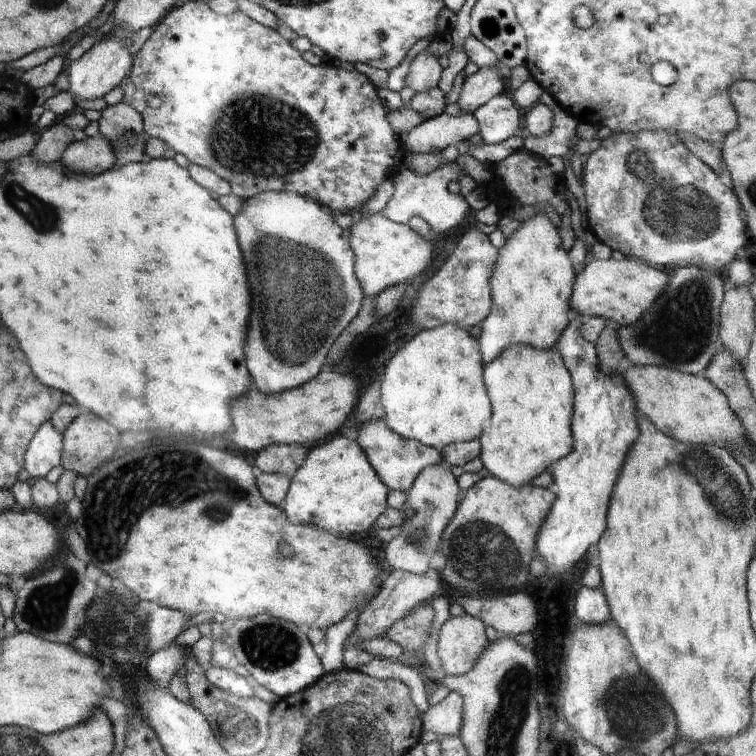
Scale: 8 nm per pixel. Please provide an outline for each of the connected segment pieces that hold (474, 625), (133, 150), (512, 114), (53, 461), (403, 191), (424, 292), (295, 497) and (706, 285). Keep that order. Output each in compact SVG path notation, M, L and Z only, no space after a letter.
M466 613L448 618L440 628L437 643L444 675L470 671L487 644L486 626L479 618Z
M122 101L108 105L98 122L99 134L111 141L118 156L115 167L149 159L145 154L145 142L149 136L145 133L142 117L135 108Z
M498 95L480 105L473 115L479 122L479 135L484 144L500 144L510 137L522 135L518 108L511 99Z
M50 421L44 423L28 446L25 460L31 481L44 479L52 468L63 464L63 433Z
M453 160L424 176L404 166L391 176L395 186L394 194L380 213L395 223L403 225L407 225L412 216L421 216L430 224L435 235L439 232L446 232L460 224L471 209L462 195L455 195L449 191L449 184L458 181L462 174L468 173Z
M477 227L469 229L458 242L456 252L452 252L440 270L417 292L409 315L413 327L433 329L448 323L468 330L480 325L492 308L490 283L497 256L498 249L490 243L487 234Z
M344 436L309 447L302 466L291 479L285 474L259 471L256 478L264 500L283 509L292 524L318 526L346 538L369 531L387 507L389 488L376 474L362 447Z
M686 265L669 271L667 287L636 323L617 327L621 351L634 365L658 365L704 376L713 356L723 348L719 340L719 310L726 285L720 272Z

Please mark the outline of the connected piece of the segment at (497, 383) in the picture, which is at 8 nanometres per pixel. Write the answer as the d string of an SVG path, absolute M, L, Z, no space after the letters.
M511 344L483 365L483 381L493 415L480 435L479 457L490 475L519 487L573 451L574 385L558 351Z

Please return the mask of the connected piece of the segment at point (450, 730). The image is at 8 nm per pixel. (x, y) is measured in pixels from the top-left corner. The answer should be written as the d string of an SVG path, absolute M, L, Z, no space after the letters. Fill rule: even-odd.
M449 691L448 696L436 704L429 705L421 715L423 730L436 732L438 738L458 735L463 719L463 700L456 691Z

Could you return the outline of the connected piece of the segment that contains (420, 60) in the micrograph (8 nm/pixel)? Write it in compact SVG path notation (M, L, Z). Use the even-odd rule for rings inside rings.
M425 49L412 60L406 86L410 85L416 93L427 91L438 84L442 71L438 58Z

